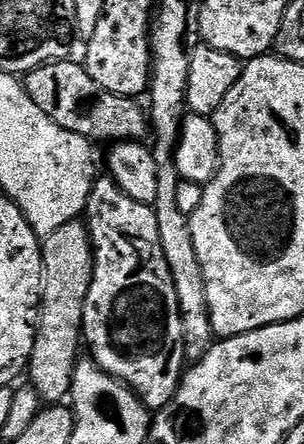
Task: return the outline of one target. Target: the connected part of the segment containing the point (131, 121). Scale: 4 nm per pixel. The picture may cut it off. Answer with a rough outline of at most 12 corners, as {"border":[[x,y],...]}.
{"border":[[80,60],[24,74],[59,127],[94,143],[141,141],[140,100],[103,91]]}

